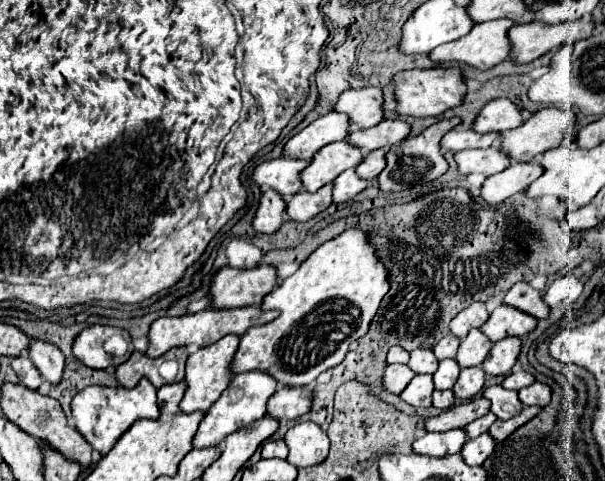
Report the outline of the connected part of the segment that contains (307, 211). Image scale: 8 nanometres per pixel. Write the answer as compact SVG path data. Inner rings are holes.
M326 184L324 188L320 188L318 192L310 194L306 190L298 192L296 196L292 196L288 200L286 206L286 214L292 220L298 222L308 222L310 218L314 218L316 214L320 214L322 210L326 210L332 204L332 184Z

